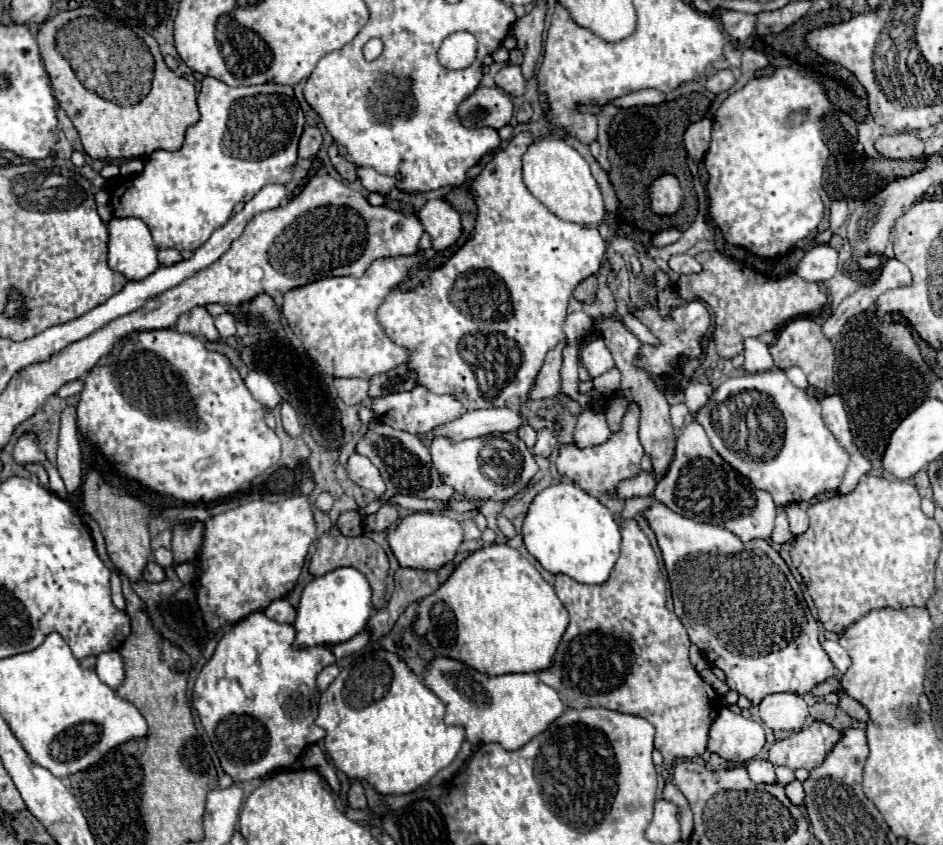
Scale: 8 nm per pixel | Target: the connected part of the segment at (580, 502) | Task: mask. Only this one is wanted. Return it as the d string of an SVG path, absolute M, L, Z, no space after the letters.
M558 483L534 497L522 525L528 553L552 575L568 575L578 583L602 585L620 557L620 531L612 511L574 483Z

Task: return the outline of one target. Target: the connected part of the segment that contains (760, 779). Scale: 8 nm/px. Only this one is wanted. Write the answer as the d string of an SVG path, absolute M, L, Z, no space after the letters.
M750 759L746 763L746 771L748 771L750 779L756 783L776 783L774 767L766 759Z

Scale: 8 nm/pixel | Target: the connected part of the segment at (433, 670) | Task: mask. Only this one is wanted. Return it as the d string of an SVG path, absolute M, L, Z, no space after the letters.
M436 655L426 665L422 681L446 705L444 721L448 725L464 727L470 743L500 743L508 751L516 751L526 745L566 709L558 693L544 685L536 673L508 673L490 677L458 659L444 655Z

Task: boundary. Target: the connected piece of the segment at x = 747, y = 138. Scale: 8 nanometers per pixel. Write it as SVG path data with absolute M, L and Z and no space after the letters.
M778 67L768 77L750 79L740 91L724 99L714 115L712 143L703 163L710 187L710 217L728 243L746 247L760 257L776 257L816 233L824 215L820 199L822 171L830 155L820 135L820 119L832 109L834 105L826 97L824 87L806 67Z

